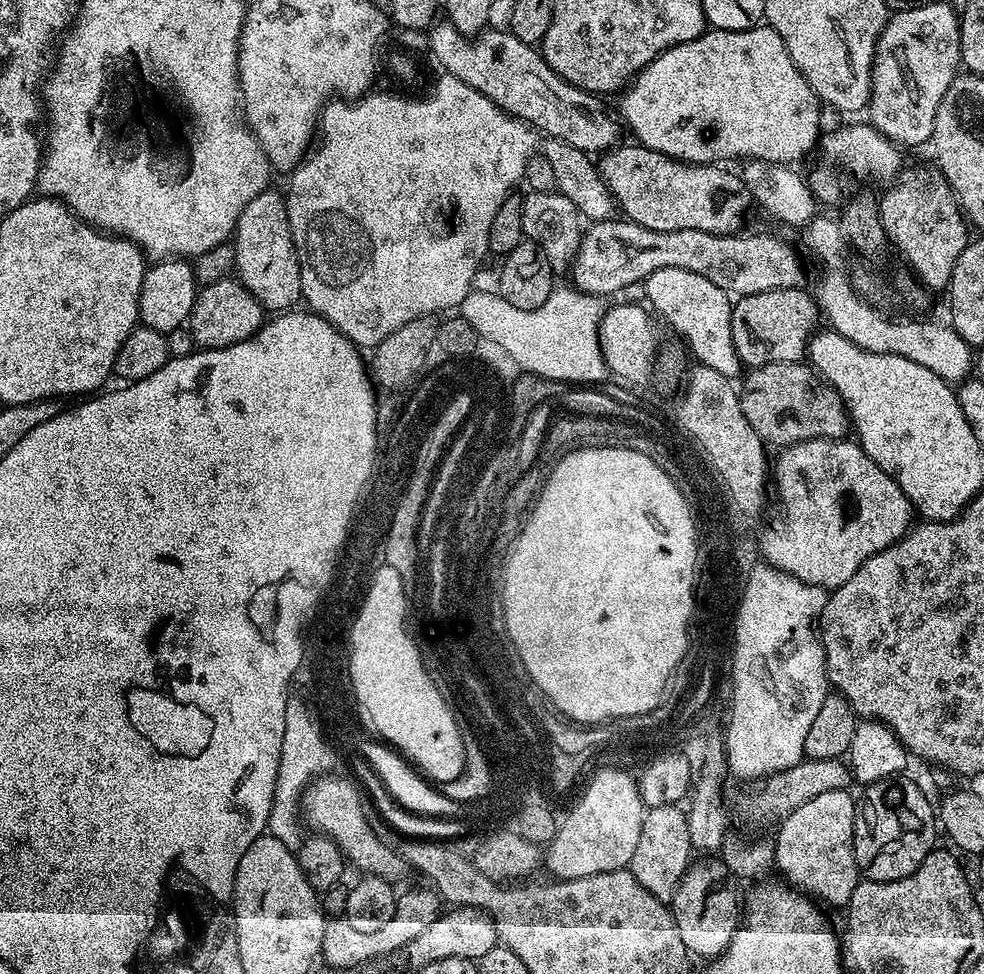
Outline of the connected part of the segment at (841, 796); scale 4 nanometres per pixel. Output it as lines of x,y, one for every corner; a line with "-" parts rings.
842,788
826,790
826,794
802,802
798,810
779,821
774,839
774,864
785,876
781,877
809,898
840,906
847,905
850,894
854,894
854,886
862,879
852,849
858,804
855,799
852,801
850,793

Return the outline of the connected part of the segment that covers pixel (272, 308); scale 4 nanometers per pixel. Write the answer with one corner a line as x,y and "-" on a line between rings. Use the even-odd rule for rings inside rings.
265,190
258,194
242,210
236,223
234,243
236,245
235,279
240,281
264,308
265,313
279,314
295,309
301,303
302,278
298,266
298,254
290,234
290,222
286,214
284,196

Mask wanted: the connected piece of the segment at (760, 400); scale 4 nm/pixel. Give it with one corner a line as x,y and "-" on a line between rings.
807,363
767,364
753,368
747,374
748,377
743,377
744,385
741,383
738,388
740,409
746,422
750,422
760,439
769,445
787,446
807,440
842,440
849,435
850,421
844,408
844,399
826,381
820,379

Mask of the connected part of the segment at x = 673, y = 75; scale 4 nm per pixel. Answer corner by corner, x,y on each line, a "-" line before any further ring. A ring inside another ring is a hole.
767,26
747,28
744,32
705,30
690,42
667,48
632,77
622,95
618,116
623,127
636,135
635,143
686,164
714,164
743,158
792,166
797,163
795,160
817,147
822,135
820,99
806,78
802,78
798,66
794,66
786,42

